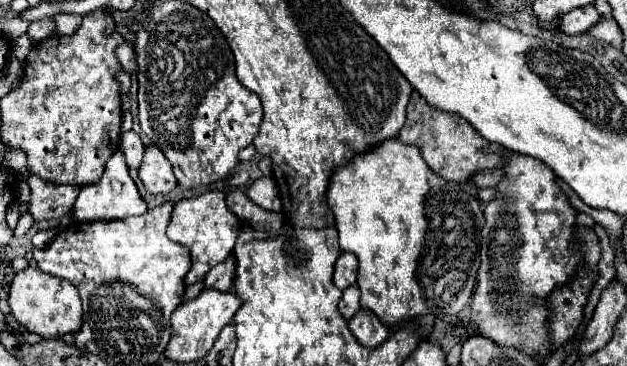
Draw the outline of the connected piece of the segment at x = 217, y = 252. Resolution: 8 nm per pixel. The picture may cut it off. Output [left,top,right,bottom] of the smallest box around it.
[166,191,240,285]

